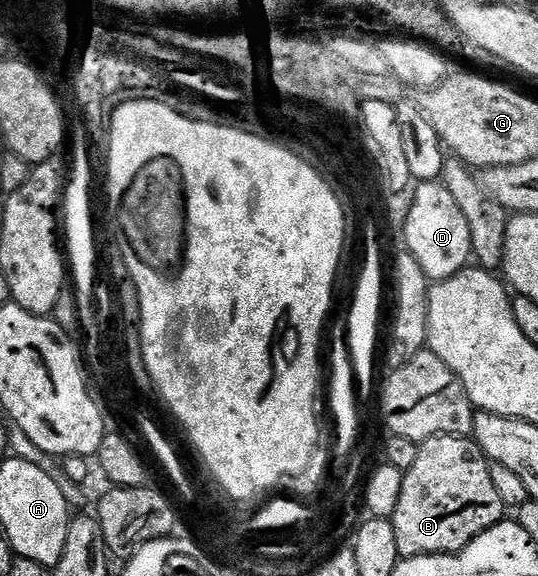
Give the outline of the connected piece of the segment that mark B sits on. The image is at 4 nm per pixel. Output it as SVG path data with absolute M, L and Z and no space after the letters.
M435 436L419 441L418 458L404 472L402 495L394 517L396 541L401 559L423 556L451 556L460 552L478 534L497 527L506 515L502 498L494 486L492 464L476 441L466 436Z

